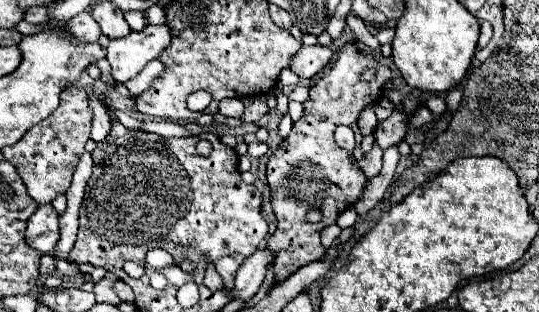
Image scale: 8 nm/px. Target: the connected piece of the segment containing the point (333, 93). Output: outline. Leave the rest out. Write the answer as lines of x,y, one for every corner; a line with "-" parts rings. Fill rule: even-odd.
345,43
343,49
339,51
339,59
335,61
335,65
331,67
329,73
325,73
311,89
309,89
309,99
303,103
303,117
299,121
293,123
293,129
291,133
277,145
277,149
273,151
273,155
269,157
269,163
267,163
267,181
269,181
269,187
271,187
271,203
273,203
273,213
277,217
277,231
271,235
271,239
267,241
267,249
275,253
275,261
273,261
273,267
275,267
275,275
277,279
287,279
291,273
295,273
299,267
307,265
307,263
313,263
317,261
321,255
323,255
323,245
321,245
321,229
327,227
327,225
333,225
339,217
339,213
343,213
347,207
351,207
359,197
361,197
361,191
367,183
365,175
361,173
361,169
357,167
357,161
363,157
363,151
361,151
361,133
357,129
357,117
359,113
367,107
367,105
375,105
381,95
383,95
383,85
391,79
391,69
379,61
373,61
373,59
367,59
359,53
359,49
355,47
355,43
-
367,67
373,67
377,69
377,77
371,81
371,83
365,83
361,81
361,71
367,69
-
337,125
349,125
353,127
355,131
355,137
357,137
357,147
349,153
345,149
341,149
335,139
333,139
333,133
335,133
335,127
-
313,207
319,207
323,211
323,221
311,225
305,221
305,213

